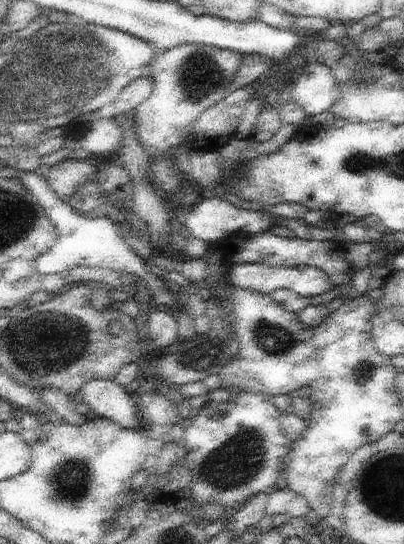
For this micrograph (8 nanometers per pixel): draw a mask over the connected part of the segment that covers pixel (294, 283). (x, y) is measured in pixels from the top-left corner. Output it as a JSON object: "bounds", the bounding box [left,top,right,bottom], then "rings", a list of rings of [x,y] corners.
{"bounds":[227,263,332,298],"rings":[[[241,263],[227,275],[236,287],[263,294],[285,288],[304,298],[315,297],[329,291],[332,286],[329,277],[323,271],[309,265],[285,268]]]}

